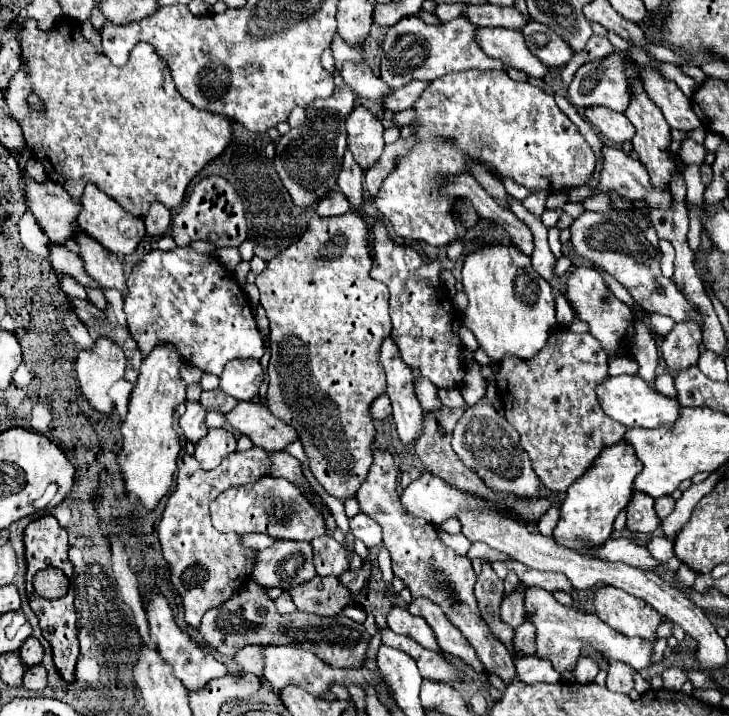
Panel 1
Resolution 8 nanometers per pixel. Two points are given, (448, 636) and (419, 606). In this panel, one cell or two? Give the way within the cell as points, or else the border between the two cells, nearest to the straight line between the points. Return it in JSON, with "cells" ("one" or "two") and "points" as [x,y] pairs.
{"cells":"one","points":[[432,621]]}

